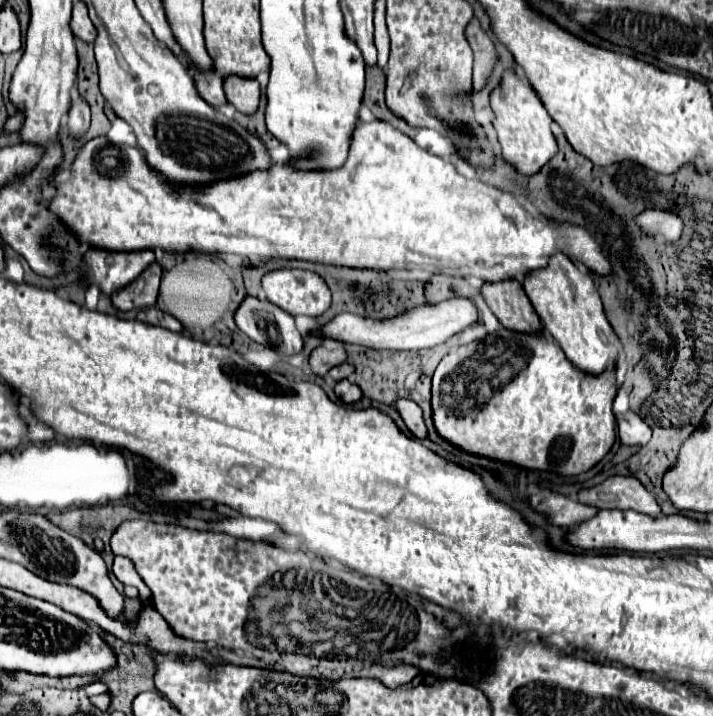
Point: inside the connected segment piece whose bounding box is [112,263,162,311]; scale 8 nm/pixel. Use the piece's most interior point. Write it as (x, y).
(142, 292)

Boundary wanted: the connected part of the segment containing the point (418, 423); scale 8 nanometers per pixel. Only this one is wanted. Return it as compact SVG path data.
M396 399L394 409L398 411L398 415L402 417L402 421L408 427L408 431L414 437L426 439L426 427L424 427L424 419L422 419L422 409L414 401L410 401L410 399Z

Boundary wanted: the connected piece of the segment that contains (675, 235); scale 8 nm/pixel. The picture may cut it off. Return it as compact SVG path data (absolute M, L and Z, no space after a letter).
M644 211L636 217L636 223L658 241L678 241L682 235L682 221L666 211Z

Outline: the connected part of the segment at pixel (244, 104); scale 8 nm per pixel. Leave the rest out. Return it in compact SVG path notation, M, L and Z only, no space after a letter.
M226 77L224 91L228 103L232 103L240 113L252 115L260 105L260 85L256 79L242 79L242 77Z

